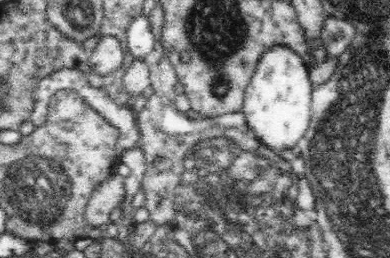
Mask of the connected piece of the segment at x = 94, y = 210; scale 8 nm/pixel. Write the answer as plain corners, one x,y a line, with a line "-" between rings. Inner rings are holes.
111,174
107,180
101,182
88,205
90,227
106,227
117,216
125,194
125,178
121,174

